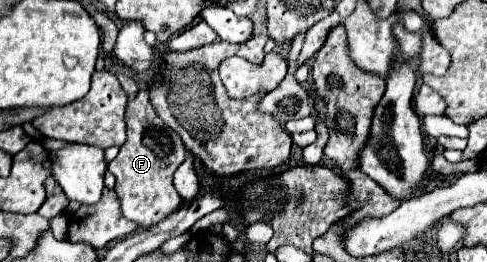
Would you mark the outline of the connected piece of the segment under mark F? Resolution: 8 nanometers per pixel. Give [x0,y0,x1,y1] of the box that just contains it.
[107,89,187,227]

